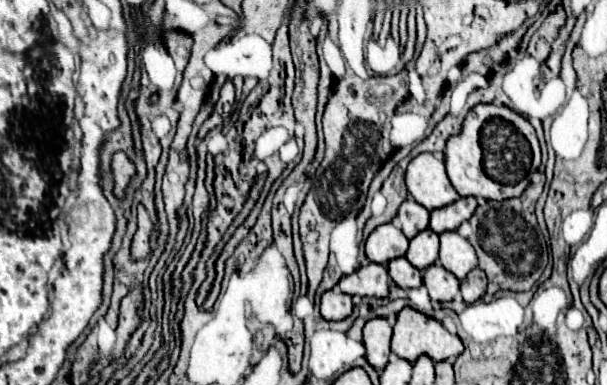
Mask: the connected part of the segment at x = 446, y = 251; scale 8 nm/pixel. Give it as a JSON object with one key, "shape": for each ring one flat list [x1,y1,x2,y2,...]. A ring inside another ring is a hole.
{"shape":[[448,231,440,235,440,263,458,279,464,279,478,265,478,259,468,239,456,231]]}

